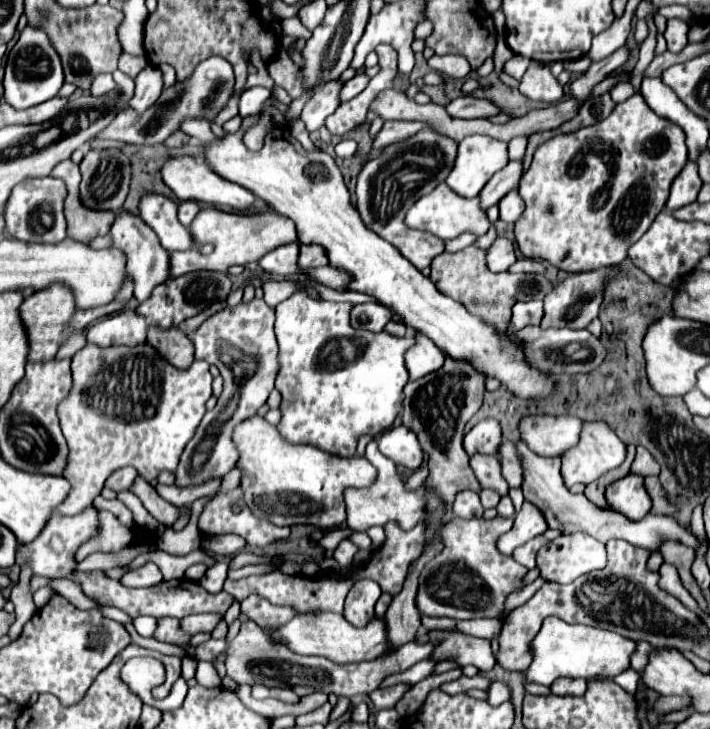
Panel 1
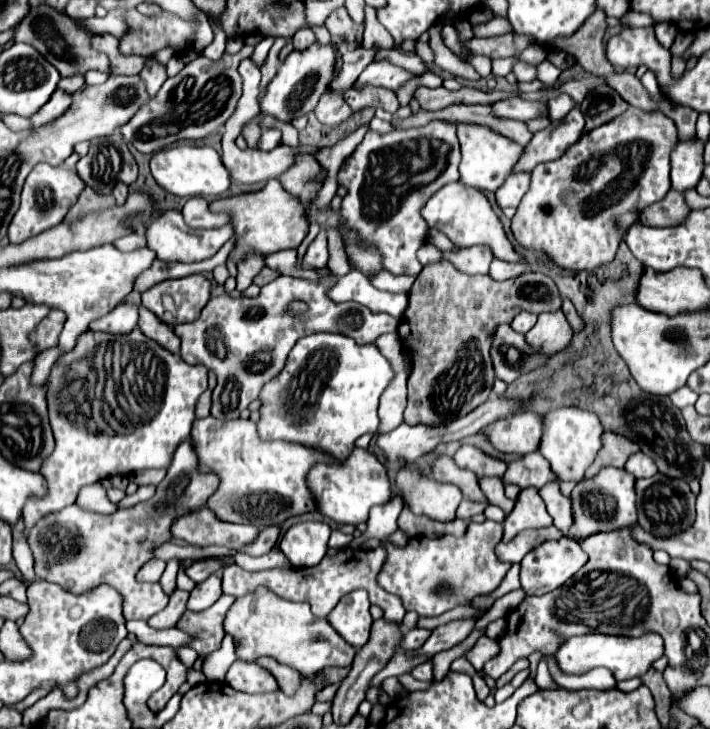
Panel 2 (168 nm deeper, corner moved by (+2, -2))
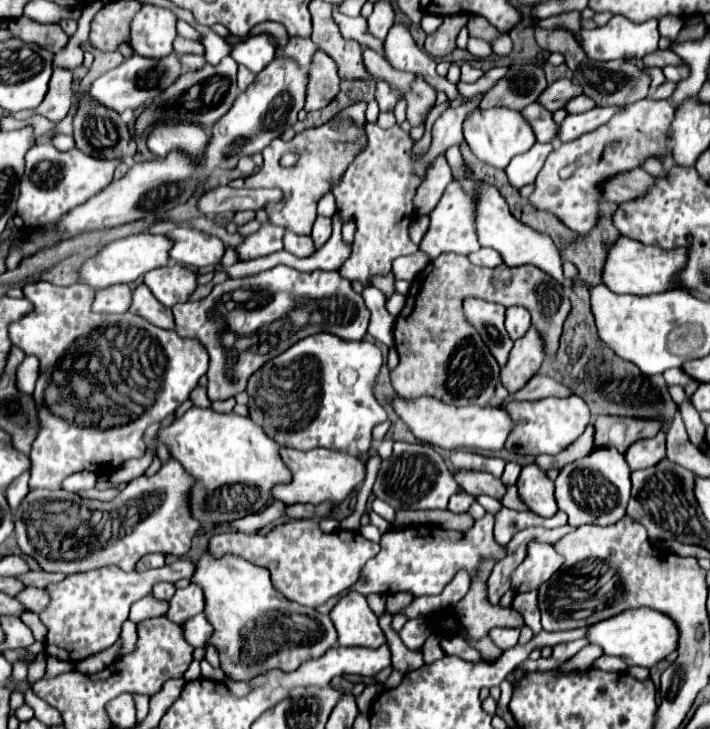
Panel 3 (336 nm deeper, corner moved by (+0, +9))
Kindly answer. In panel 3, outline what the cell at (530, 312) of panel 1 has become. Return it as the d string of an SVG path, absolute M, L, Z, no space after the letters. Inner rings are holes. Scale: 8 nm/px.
M511 306L507 308L507 314L505 314L505 328L511 336L511 340L517 340L521 338L531 326L531 314L527 308L523 306Z

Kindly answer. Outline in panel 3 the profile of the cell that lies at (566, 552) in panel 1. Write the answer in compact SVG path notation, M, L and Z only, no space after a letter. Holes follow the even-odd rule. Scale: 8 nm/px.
M529 544L525 560L513 574L511 588L515 592L537 590L563 566L563 562L565 558L555 550L555 544Z

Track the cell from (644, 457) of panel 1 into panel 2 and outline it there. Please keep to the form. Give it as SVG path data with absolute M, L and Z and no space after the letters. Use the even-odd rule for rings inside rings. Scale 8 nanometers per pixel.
M641 451L631 455L631 459L627 459L625 463L625 471L631 473L635 479L641 479L641 477L651 477L657 473L657 467L655 467L655 461L649 459L647 455L643 455Z

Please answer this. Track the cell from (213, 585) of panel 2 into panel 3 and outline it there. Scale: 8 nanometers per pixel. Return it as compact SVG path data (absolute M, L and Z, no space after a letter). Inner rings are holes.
M189 584L187 588L181 588L175 592L175 596L169 600L167 618L175 624L183 624L191 616L199 614L205 608L205 596L203 588L199 584Z

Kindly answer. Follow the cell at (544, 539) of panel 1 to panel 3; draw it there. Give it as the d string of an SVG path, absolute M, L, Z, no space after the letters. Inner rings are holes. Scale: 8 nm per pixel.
M501 508L495 514L495 540L501 546L507 546L515 532L529 526L545 526L545 518L533 512L517 512L509 508Z

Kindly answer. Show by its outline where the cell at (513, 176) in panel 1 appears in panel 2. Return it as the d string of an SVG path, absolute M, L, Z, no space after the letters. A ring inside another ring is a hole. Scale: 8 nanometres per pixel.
M573 109L563 121L553 121L547 129L533 135L525 147L515 171L531 171L535 165L559 159L567 147L571 147L583 135L585 119L579 109Z

